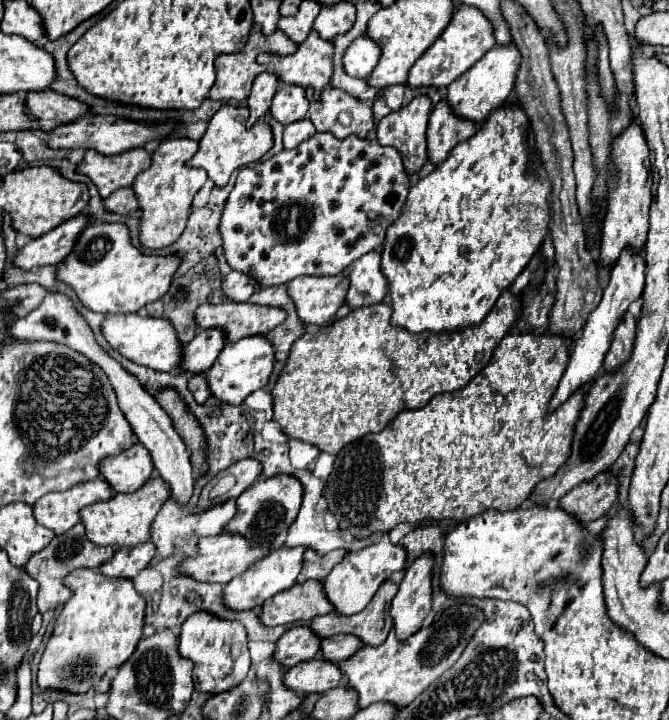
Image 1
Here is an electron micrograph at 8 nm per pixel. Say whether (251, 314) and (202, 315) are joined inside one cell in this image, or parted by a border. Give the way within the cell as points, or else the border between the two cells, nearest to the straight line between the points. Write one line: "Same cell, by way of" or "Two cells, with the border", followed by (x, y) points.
Same cell, by way of (226, 309)

